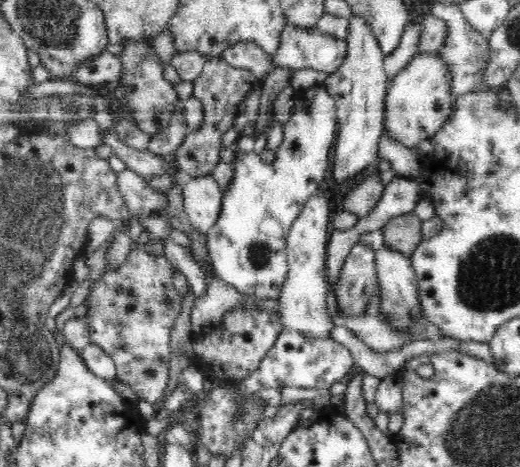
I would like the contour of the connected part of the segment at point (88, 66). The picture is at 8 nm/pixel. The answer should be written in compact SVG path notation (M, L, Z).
M106 51L100 56L88 59L85 63L80 63L71 76L71 80L95 90L95 86L99 84L107 84L115 80L119 82L122 73L123 64L120 58Z

